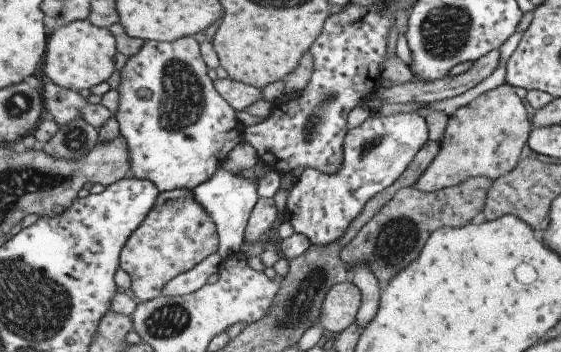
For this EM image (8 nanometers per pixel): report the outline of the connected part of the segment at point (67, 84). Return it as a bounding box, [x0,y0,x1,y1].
[42,20,115,91]

